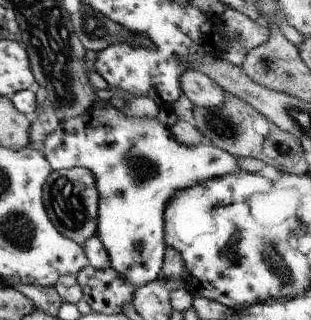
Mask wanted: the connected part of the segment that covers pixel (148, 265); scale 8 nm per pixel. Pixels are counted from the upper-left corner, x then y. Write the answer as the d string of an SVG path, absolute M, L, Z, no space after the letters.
M110 105L91 107L80 116L60 121L42 143L42 154L52 170L80 166L92 174L98 195L97 229L95 236L102 243L109 258L109 266L121 274L135 289L158 279L167 244L165 243L163 212L166 203L179 190L205 180L240 171L236 156L215 147L210 142L186 146L176 142L170 129L155 118L123 116Z

